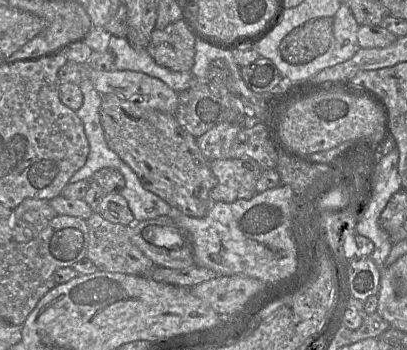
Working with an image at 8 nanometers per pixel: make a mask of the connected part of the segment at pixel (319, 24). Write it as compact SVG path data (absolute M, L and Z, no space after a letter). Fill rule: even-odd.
M316 17L294 28L279 44L283 60L302 65L323 55L333 40L333 23L333 17Z

